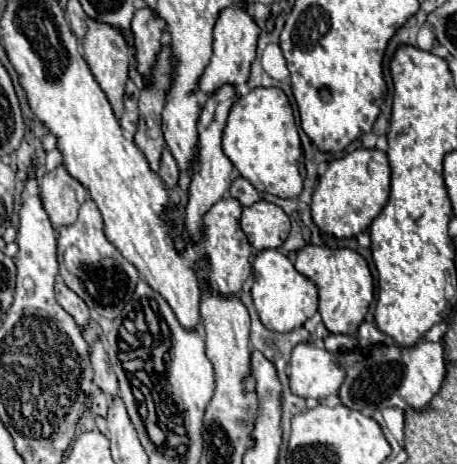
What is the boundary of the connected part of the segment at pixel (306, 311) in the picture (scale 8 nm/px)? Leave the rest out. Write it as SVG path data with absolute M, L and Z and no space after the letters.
M265 249L255 257L251 297L261 323L277 333L289 333L317 313L317 287L307 277L301 277L291 261L277 249Z

